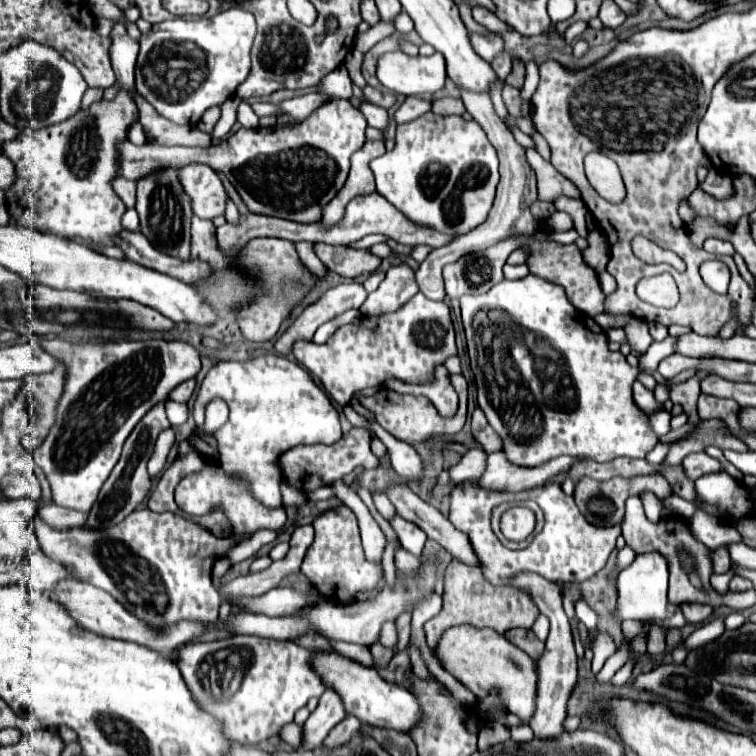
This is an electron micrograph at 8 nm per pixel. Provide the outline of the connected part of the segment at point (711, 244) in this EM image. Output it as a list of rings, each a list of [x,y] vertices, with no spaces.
[[[708,239],[704,243],[704,251],[714,253],[714,255],[734,255],[734,247],[728,241],[720,241],[720,239]]]

